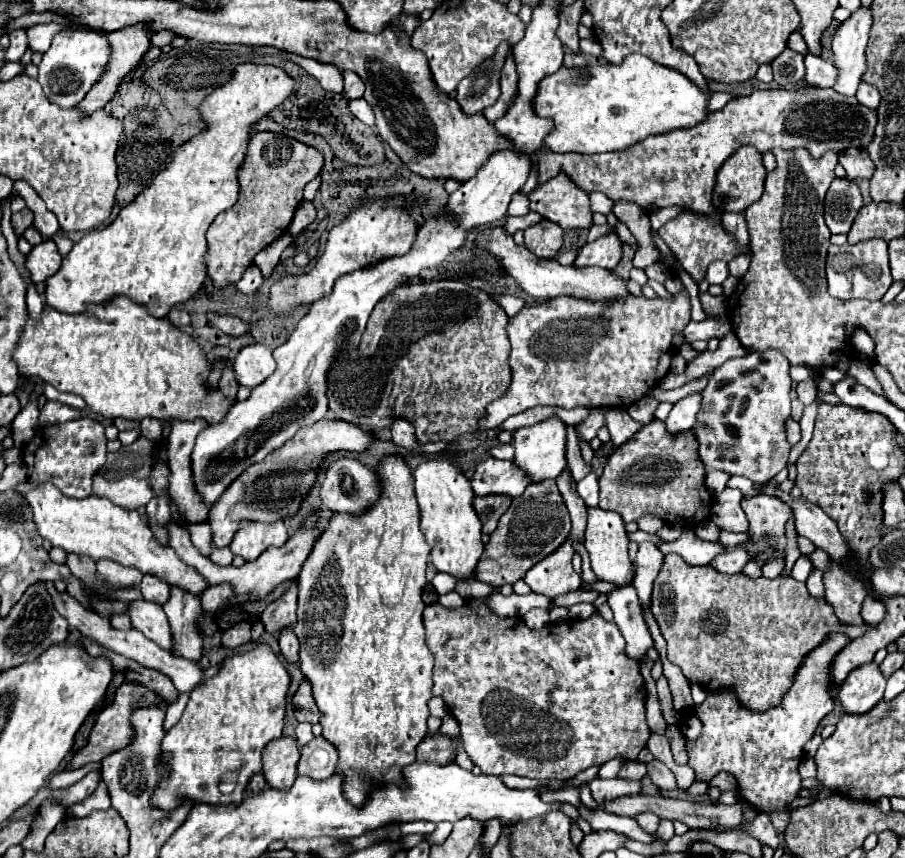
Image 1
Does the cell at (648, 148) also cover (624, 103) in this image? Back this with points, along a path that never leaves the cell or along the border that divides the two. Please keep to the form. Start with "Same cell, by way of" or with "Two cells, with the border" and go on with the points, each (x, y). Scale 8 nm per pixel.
Two cells, with the border (561, 153), (592, 155), (625, 150), (637, 144), (640, 140), (644, 140), (646, 134), (665, 134), (680, 128), (695, 126), (703, 122), (709, 113)

